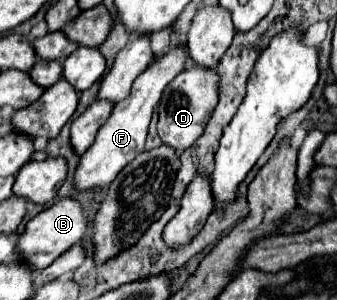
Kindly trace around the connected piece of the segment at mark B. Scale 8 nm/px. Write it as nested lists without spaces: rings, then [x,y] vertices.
[[[60,198],[50,208],[36,214],[28,224],[24,234],[18,238],[18,252],[22,254],[24,262],[30,264],[34,270],[50,266],[62,252],[74,246],[78,240],[84,238],[88,228],[88,218],[84,218],[84,206],[76,198]]]

